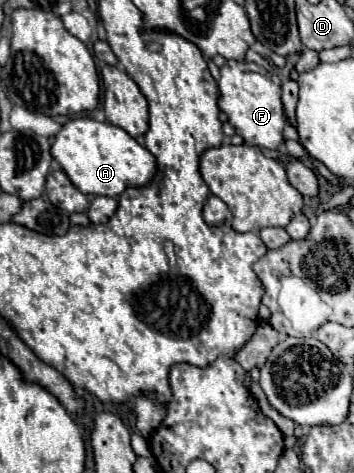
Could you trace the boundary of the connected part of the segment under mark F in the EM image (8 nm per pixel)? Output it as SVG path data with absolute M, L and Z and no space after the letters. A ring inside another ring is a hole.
M227 61L221 67L221 79L217 87L219 87L219 109L227 113L229 123L233 125L235 133L239 133L247 145L277 149L283 143L281 81L273 71L269 75L257 63Z

